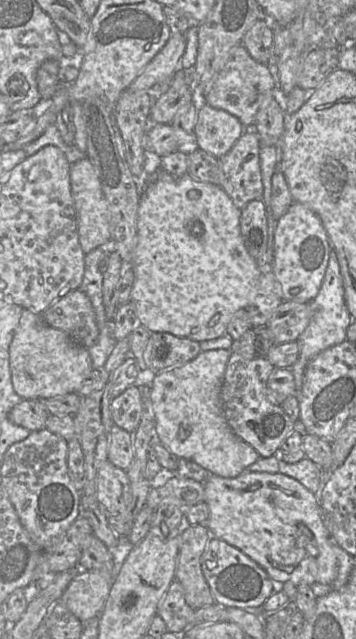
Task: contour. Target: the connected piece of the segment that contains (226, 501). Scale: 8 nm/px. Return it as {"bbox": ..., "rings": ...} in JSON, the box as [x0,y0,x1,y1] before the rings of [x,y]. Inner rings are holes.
{"bbox":[204,470,338,586],"rings":[[[245,470],[234,478],[211,474],[204,485],[204,502],[209,508],[205,526],[213,537],[238,548],[260,565],[275,583],[290,581],[295,586],[314,583],[331,584],[337,577],[338,561],[331,536],[325,527],[319,501],[296,479],[278,473]]]}

